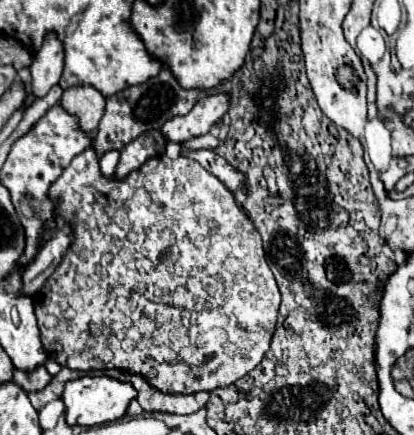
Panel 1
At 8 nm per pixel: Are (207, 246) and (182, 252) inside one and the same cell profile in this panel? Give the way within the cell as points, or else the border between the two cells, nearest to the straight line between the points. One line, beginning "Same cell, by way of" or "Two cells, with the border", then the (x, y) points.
Same cell, by way of (204, 249)

